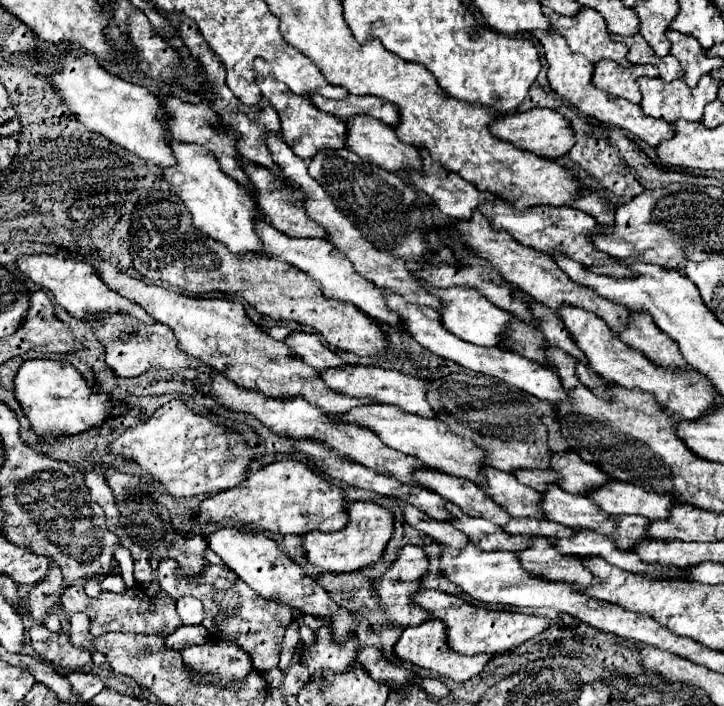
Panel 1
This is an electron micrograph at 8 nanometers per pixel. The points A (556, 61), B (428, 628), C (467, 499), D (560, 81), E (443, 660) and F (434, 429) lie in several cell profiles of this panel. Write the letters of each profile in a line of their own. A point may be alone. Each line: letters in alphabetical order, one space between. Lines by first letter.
A D
B E
C
F

